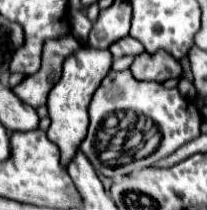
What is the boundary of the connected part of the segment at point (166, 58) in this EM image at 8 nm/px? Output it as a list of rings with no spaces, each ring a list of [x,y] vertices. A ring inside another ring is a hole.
[[[157,52],[157,54],[139,54],[135,56],[131,64],[131,74],[137,80],[155,80],[155,82],[165,82],[171,76],[179,78],[181,76],[181,64],[173,60],[167,52]]]

